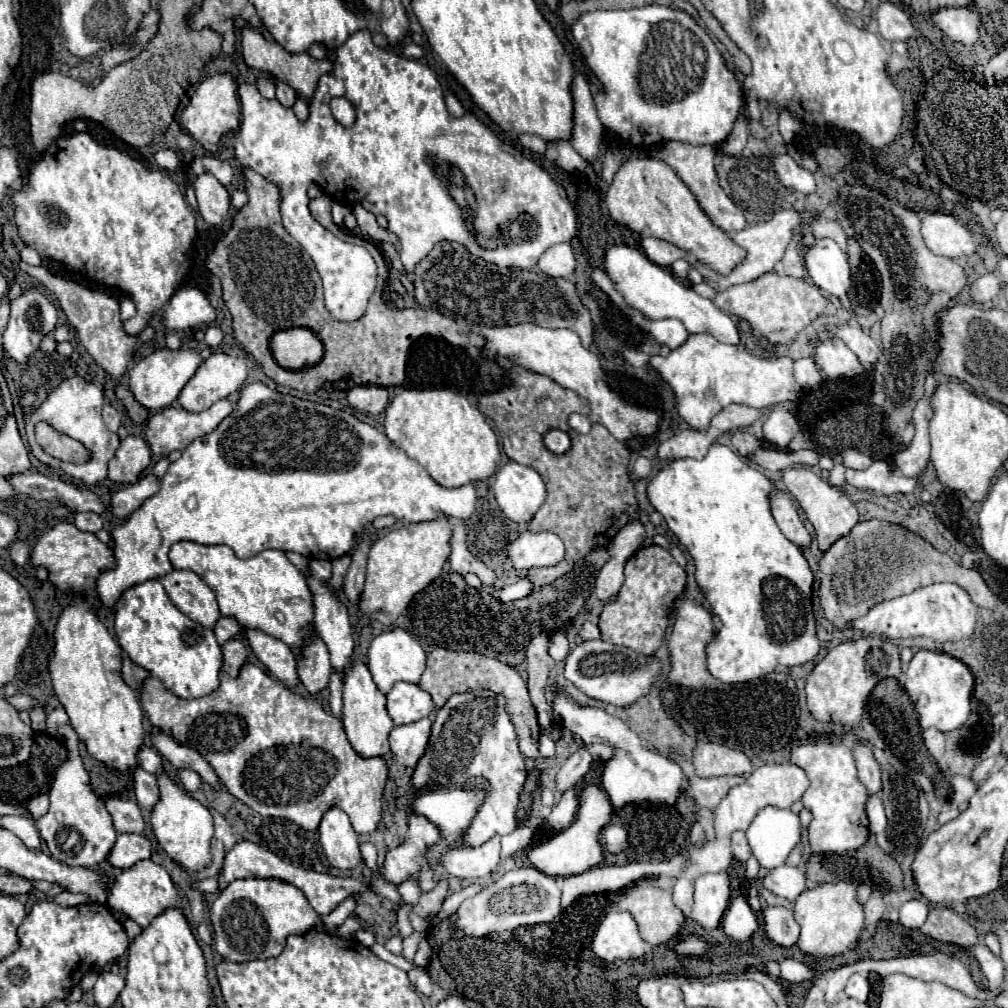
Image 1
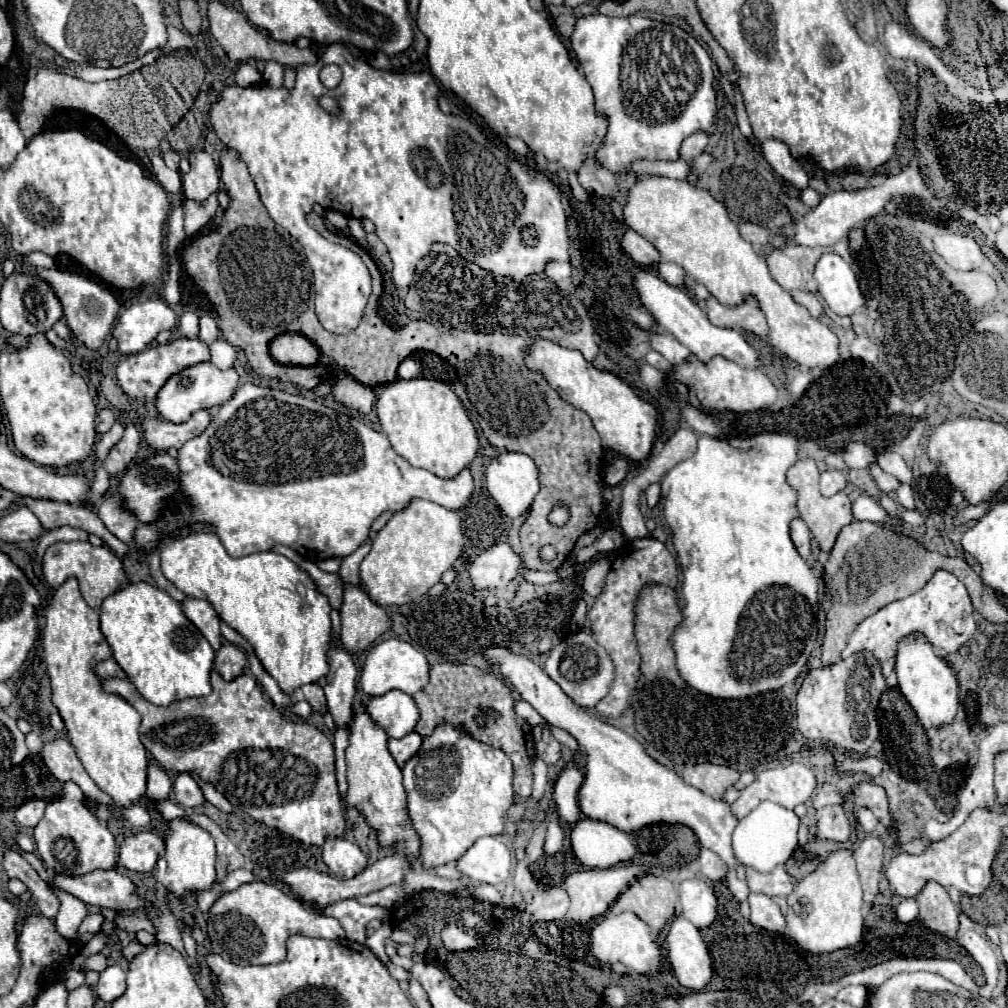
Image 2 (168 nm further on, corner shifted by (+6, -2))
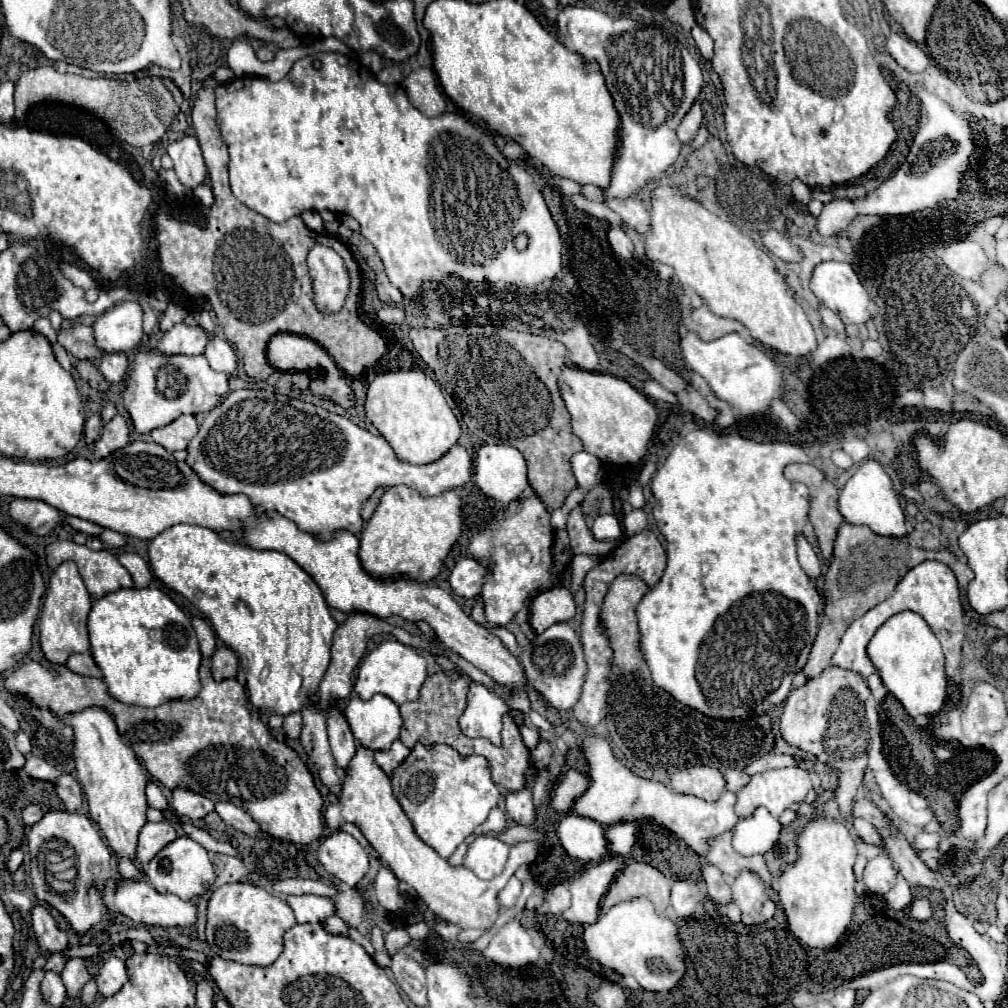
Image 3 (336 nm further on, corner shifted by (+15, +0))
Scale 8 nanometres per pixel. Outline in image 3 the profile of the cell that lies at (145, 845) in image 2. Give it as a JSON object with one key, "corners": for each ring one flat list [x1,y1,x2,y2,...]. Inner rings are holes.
{"corners":[[147,822,139,834,137,846,137,860,149,862,159,850,171,844,177,838,177,830,165,822]]}

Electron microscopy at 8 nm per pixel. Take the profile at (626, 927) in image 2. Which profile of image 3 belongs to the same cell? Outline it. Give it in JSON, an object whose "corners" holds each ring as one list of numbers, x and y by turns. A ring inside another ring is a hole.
{"corners":[[647,898,621,902,609,912,599,914,595,924,585,926,583,940,591,958,619,974,631,974,645,990,677,990,685,976,685,950,677,938,677,926,673,920,659,916]]}

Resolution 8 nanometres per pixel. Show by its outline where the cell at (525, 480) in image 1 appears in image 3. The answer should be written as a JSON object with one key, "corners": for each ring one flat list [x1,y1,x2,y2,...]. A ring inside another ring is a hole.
{"corners":[[483,444,475,456,477,486,503,506,521,498,527,488,527,464,523,454,509,446]]}

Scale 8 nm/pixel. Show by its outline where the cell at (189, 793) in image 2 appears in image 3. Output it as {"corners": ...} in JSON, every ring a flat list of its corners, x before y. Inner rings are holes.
{"corners":[[185,788,173,790,171,806,175,808,175,812,179,816,187,816,189,820,201,820,209,812,215,810,215,804,209,798,205,798,201,794,193,794,193,792,185,790]]}

